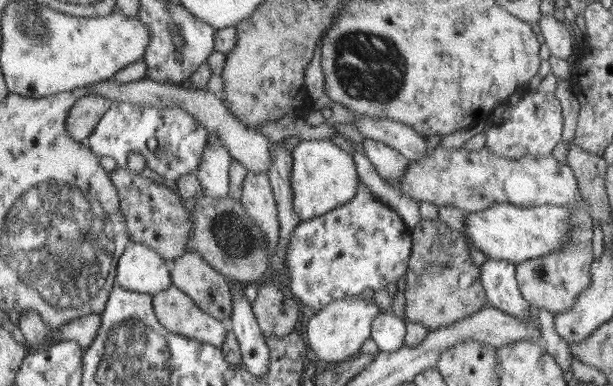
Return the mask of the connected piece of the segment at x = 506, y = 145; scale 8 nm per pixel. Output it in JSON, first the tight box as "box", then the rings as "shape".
{"box":[483,90,564,160],"shape":[[[536,90],[531,91],[522,96],[516,107],[508,105],[502,108],[494,115],[493,120],[492,124],[486,126],[483,130],[486,131],[487,136],[485,144],[494,154],[500,155],[505,159],[518,160],[525,154],[548,157],[552,154],[552,150],[554,150],[556,144],[562,139],[564,117],[561,102],[552,93],[541,95]]]}

